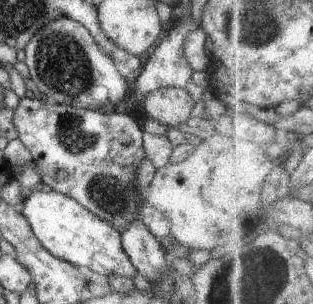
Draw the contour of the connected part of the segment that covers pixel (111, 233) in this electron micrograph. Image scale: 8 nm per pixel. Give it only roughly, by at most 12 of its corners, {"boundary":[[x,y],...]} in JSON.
{"boundary":[[42,186],[21,214],[52,256],[132,279],[120,231]]}

